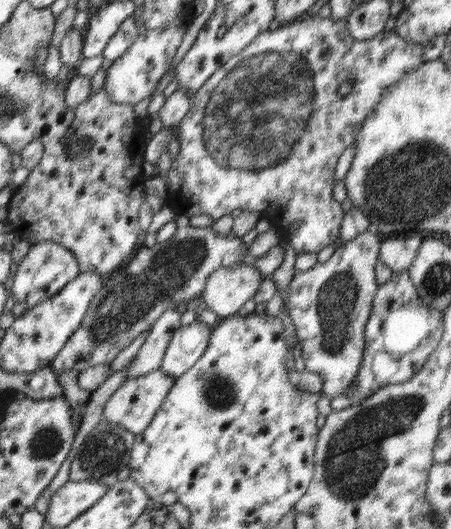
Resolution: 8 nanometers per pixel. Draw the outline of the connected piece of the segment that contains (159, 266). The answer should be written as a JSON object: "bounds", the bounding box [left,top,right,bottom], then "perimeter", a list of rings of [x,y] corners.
{"bounds":[51,214,248,375],"perimeter":[[[184,214],[174,217],[177,228],[171,240],[156,243],[153,248],[140,247],[129,261],[121,264],[117,270],[111,271],[103,278],[103,288],[95,293],[93,300],[89,303],[89,308],[86,308],[79,328],[75,329],[65,346],[53,359],[51,368],[56,375],[66,370],[75,370],[80,373],[97,364],[111,363],[117,354],[127,348],[141,332],[147,332],[147,327],[153,326],[168,308],[178,307],[183,302],[189,302],[202,294],[207,279],[218,268],[243,263],[242,256],[248,253],[248,249],[243,248],[241,237],[233,231],[227,236],[221,236],[211,227],[195,228],[189,224],[189,219]]]}

